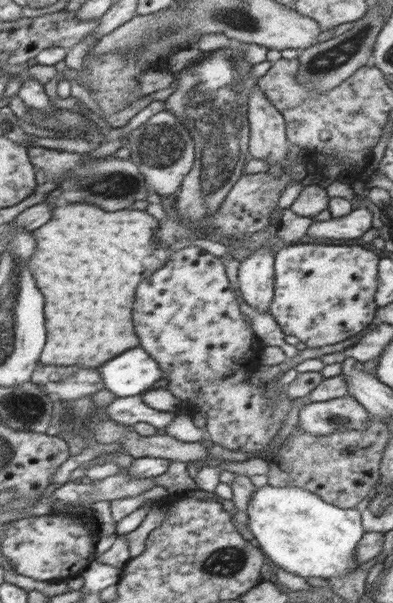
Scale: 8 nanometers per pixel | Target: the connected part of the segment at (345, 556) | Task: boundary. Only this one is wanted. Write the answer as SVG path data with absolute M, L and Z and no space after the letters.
M266 484L254 490L246 513L248 514L248 529L255 537L254 542L262 549L267 561L273 567L282 567L304 578L314 576L328 581L331 577L350 574L362 564L354 559L356 556L354 550L366 531L361 522L360 511L355 507L346 509L326 503L326 500L306 488L274 487Z

